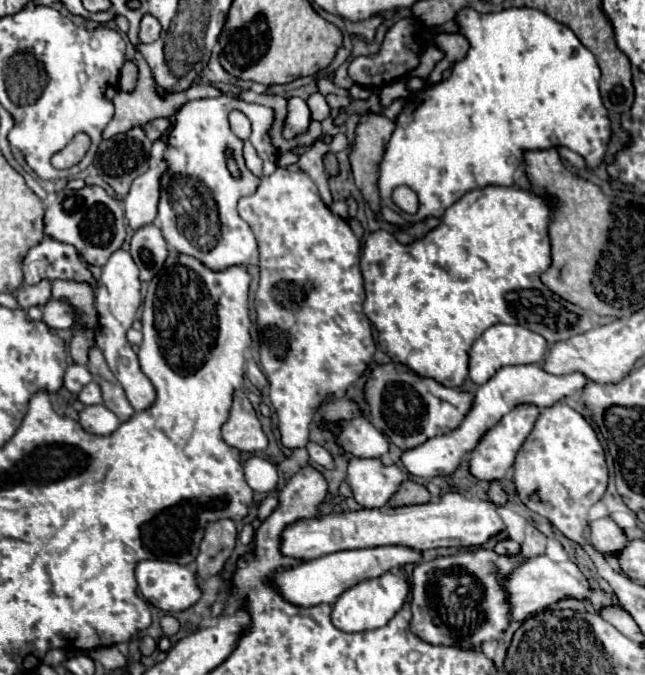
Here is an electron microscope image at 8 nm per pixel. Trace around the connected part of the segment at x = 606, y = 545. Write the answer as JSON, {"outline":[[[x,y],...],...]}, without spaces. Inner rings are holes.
{"outline":[[[611,517],[595,519],[589,523],[589,527],[591,527],[591,545],[603,555],[613,555],[627,545],[627,535]]]}

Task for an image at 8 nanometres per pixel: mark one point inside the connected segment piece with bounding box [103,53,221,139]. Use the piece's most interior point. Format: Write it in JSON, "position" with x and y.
{"position":[148,101]}

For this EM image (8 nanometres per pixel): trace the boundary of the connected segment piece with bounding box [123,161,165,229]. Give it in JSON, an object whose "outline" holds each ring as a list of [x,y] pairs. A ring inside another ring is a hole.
{"outline":[[[157,163],[147,173],[137,177],[131,185],[131,191],[123,197],[123,209],[131,229],[139,229],[143,225],[153,223],[157,217],[157,201],[159,201],[159,177],[165,169],[165,163]]]}

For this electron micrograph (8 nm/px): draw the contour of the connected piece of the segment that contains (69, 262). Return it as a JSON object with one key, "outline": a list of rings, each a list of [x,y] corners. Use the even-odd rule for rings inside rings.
{"outline":[[[49,235],[43,237],[43,241],[29,249],[29,253],[23,259],[23,275],[25,285],[35,285],[41,279],[65,279],[65,281],[77,281],[87,283],[95,291],[95,277],[89,271],[89,265],[83,263],[79,251],[71,247],[69,243],[59,243],[57,239],[51,239]]]}

